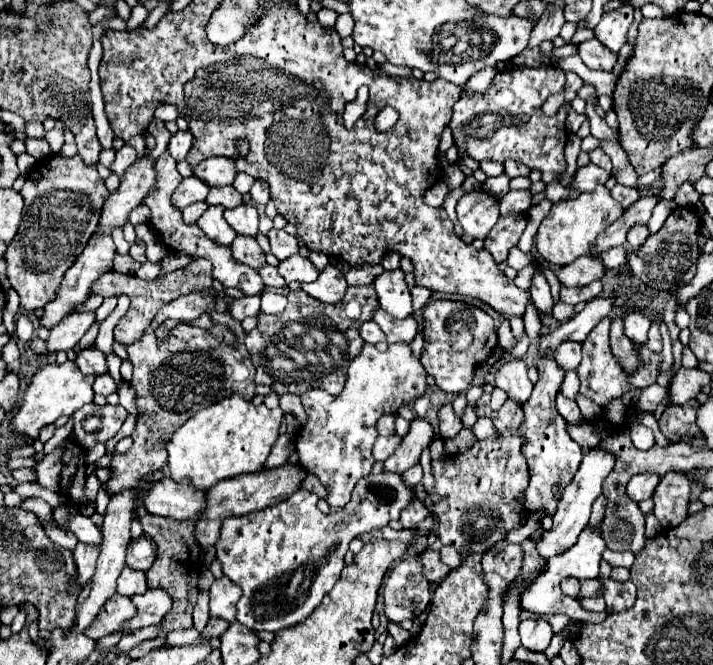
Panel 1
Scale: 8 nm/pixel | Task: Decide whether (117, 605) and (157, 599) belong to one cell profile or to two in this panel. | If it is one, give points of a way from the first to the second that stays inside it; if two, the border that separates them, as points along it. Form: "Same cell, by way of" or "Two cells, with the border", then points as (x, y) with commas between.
Two cells, with the border (125, 629), (125, 625), (137, 614), (136, 605), (132, 602), (131, 597)

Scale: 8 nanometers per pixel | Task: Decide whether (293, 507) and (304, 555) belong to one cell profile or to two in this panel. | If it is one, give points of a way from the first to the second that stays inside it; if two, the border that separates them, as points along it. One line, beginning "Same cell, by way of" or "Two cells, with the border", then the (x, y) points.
Same cell, by way of (301, 531)

